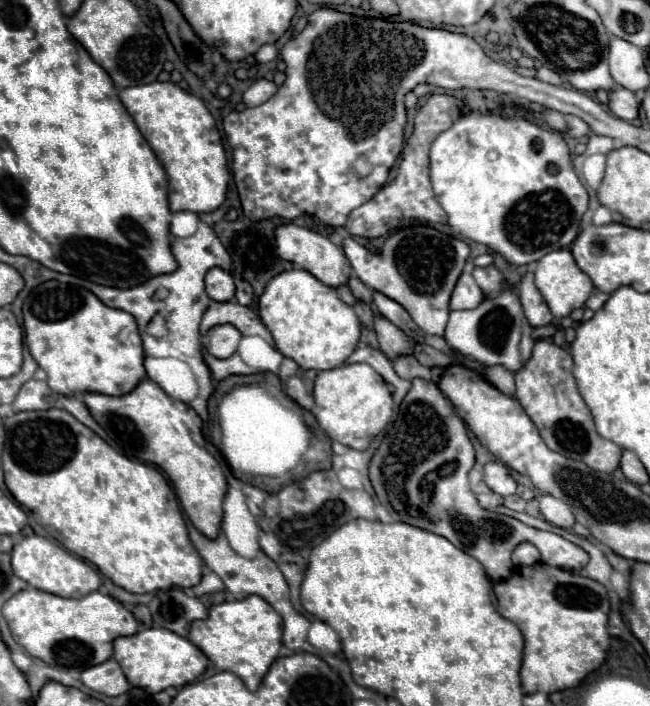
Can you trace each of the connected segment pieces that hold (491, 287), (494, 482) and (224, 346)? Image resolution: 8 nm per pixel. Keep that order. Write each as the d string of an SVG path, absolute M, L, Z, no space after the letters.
M495 266L489 268L473 268L473 276L477 280L477 284L481 286L481 290L493 298L499 294L499 290L503 288L503 276Z
M489 462L485 464L485 484L495 492L495 494L501 494L501 496L511 496L515 494L515 480L509 476L505 464L501 462Z
M221 324L221 326L213 326L207 332L207 350L211 356L215 358L229 358L241 340L241 332L237 328L233 328L231 324Z

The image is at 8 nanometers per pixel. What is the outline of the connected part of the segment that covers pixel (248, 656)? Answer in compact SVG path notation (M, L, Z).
M249 596L245 600L223 602L211 606L205 620L195 620L189 630L189 640L205 652L217 670L237 674L249 690L257 690L281 648L281 616L261 600L261 596Z

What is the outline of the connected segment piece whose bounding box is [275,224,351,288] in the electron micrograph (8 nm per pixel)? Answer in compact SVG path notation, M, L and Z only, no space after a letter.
M281 224L275 230L275 244L277 244L277 254L283 260L289 260L293 264L297 264L299 268L311 272L313 276L317 276L323 284L329 284L333 288L347 284L349 274L351 274L351 266L343 254L343 250L339 250L329 238L325 238L323 234L309 230L309 228L301 228L295 224Z

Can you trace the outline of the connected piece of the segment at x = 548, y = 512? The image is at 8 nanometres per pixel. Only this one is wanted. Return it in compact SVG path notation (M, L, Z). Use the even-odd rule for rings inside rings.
M541 494L541 498L537 500L539 500L539 510L549 524L559 526L559 528L571 528L575 524L575 516L563 500L557 500L547 494Z

